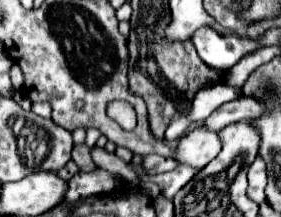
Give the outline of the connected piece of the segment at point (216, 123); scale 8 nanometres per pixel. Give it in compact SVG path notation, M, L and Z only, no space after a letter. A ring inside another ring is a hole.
M240 96L232 102L222 104L218 110L214 110L206 120L204 128L210 128L212 132L220 132L224 126L240 122L240 120L254 120L260 114L264 114L264 106L250 96Z

